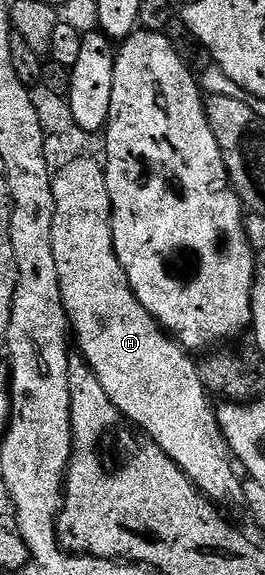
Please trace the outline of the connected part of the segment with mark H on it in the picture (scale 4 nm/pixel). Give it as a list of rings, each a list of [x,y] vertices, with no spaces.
[[[98,159],[76,160],[53,172],[52,179],[52,253],[56,253],[62,304],[77,354],[96,373],[119,416],[127,415],[142,427],[143,436],[159,447],[207,499],[218,505],[237,504],[242,498],[243,480],[234,472],[232,452],[222,436],[218,412],[215,404],[210,404],[198,363],[190,360],[193,358],[186,348],[174,342],[136,301],[114,256],[113,211],[103,164]]]

